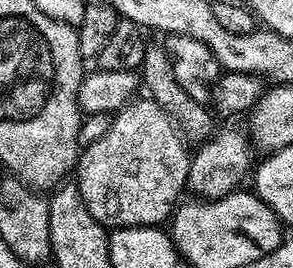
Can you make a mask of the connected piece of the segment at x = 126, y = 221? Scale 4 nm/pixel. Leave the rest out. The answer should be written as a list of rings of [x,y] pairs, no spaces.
[[[139,100],[118,110],[106,135],[79,154],[77,184],[81,199],[85,199],[89,215],[105,227],[162,226],[187,189],[192,159],[189,149],[187,153],[188,142],[174,119],[157,102]]]

